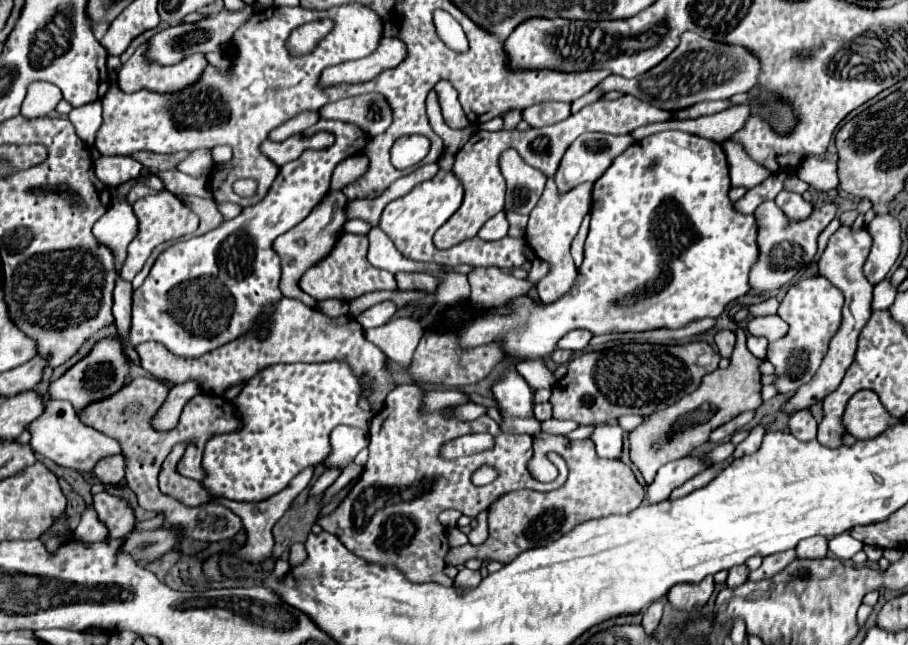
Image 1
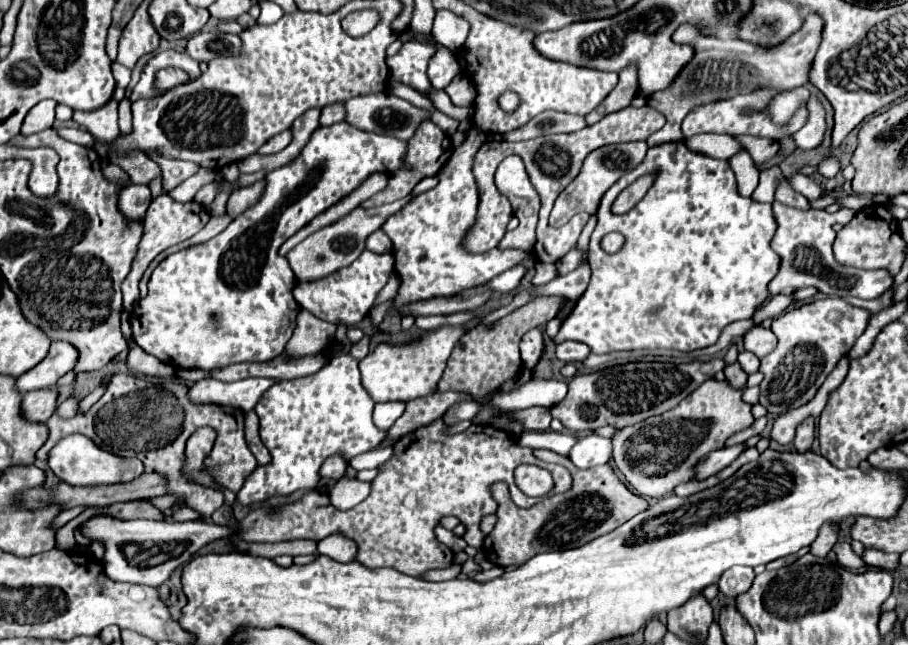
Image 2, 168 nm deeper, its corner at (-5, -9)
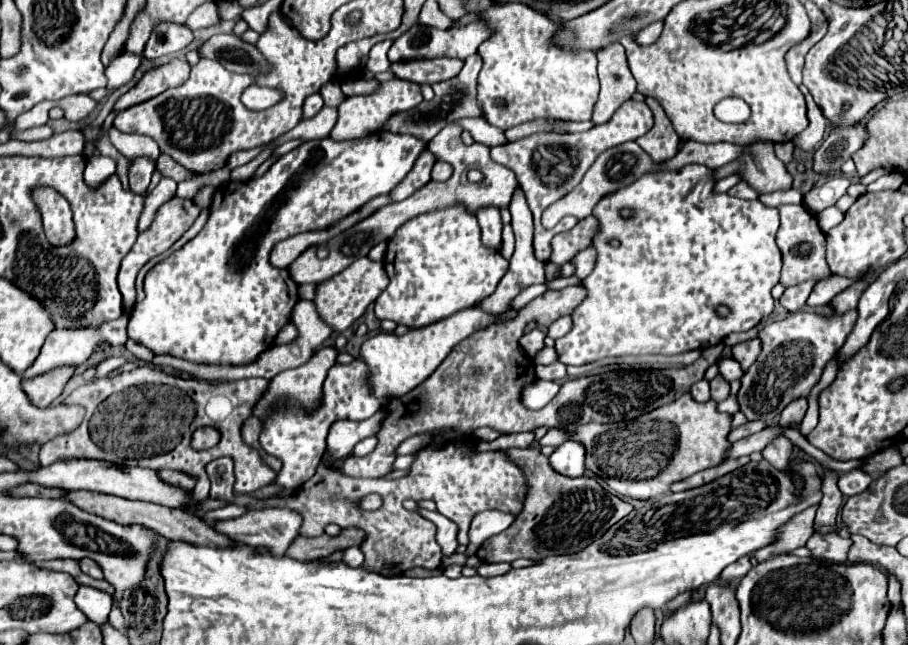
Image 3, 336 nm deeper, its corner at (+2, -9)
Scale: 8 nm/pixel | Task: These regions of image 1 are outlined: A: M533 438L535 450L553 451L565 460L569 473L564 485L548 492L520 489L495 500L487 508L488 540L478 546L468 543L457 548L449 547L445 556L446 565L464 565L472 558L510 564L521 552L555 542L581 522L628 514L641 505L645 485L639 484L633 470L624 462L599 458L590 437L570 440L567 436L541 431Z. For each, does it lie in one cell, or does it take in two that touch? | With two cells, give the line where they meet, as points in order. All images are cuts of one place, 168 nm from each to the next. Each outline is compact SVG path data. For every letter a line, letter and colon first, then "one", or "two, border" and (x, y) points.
A: one

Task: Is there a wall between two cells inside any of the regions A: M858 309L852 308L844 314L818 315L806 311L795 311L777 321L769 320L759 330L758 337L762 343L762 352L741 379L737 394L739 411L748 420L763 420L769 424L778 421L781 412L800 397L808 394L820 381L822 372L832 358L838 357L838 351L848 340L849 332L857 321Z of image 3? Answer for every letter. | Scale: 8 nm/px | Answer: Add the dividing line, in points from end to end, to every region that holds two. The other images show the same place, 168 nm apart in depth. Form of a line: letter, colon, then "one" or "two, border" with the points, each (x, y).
A: one

